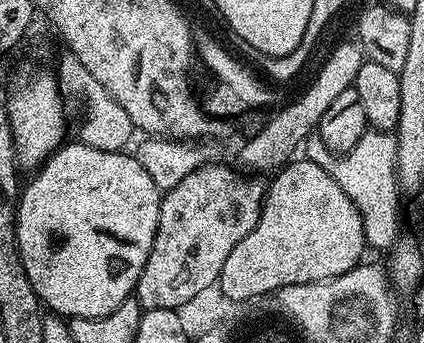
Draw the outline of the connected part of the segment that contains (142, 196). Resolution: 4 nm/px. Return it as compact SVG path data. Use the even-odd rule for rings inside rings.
M65 143L51 157L47 158L33 172L37 173L29 179L28 186L25 189L23 186L19 190L16 202L16 251L20 255L22 267L30 279L32 290L34 290L41 302L45 306L49 305L52 308L49 310L53 314L59 315L64 319L110 315L110 311L117 309L128 297L135 294L136 284L146 267L148 256L154 243L154 235L160 218L160 198L162 196L162 190L154 183L154 179L150 179L150 175L146 175L146 167L142 167L139 156L133 155L131 152L102 151L83 143L75 144Z

